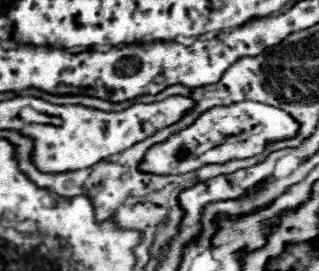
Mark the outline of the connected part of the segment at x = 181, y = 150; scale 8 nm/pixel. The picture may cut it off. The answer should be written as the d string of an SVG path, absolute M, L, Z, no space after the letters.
M242 101L232 103L228 107L212 107L210 111L202 113L194 125L172 135L166 143L154 145L146 153L140 169L156 175L190 173L210 163L228 163L232 159L254 157L260 151L264 151L268 143L280 139L292 139L298 135L298 131L300 125L296 123L296 119L292 119L292 115L272 105Z

